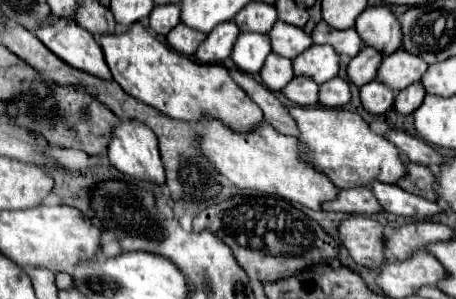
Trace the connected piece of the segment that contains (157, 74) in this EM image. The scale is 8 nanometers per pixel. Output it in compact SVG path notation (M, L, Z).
M140 22L132 24L130 30L122 34L100 34L98 44L114 80L126 94L176 120L194 122L204 112L210 112L232 130L252 130L258 122L262 122L258 106L244 94L244 90L240 90L240 86L236 86L224 66L200 64L180 52L174 52Z

